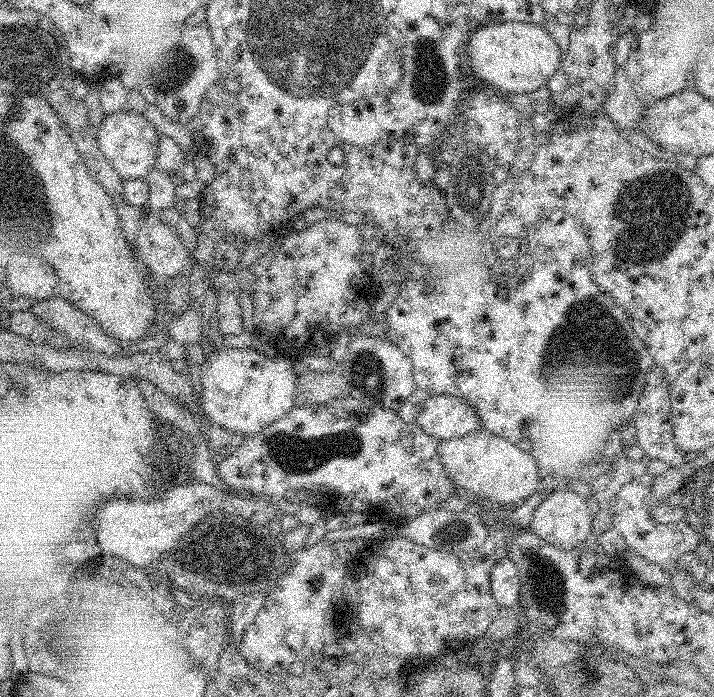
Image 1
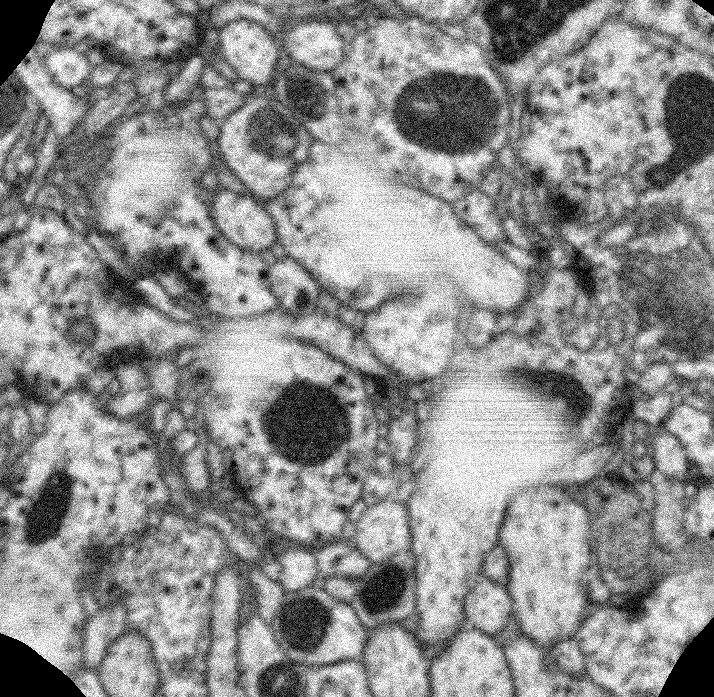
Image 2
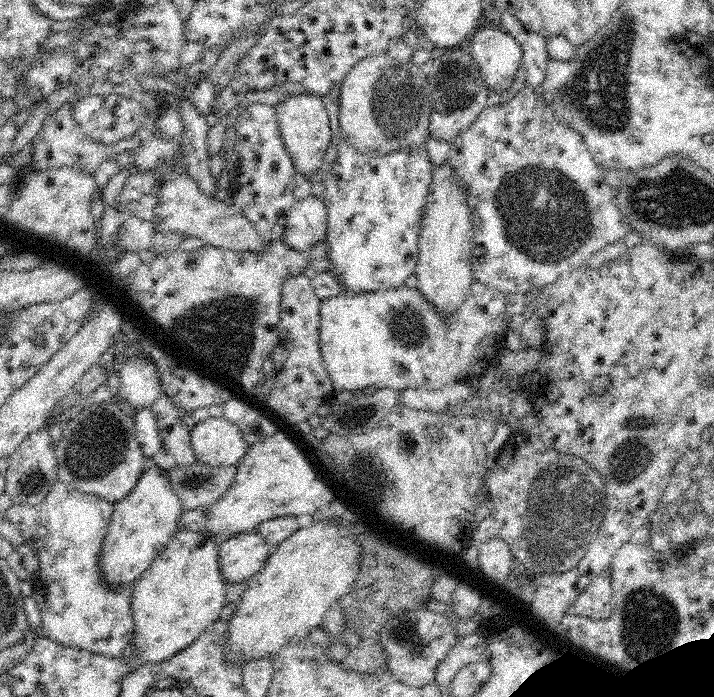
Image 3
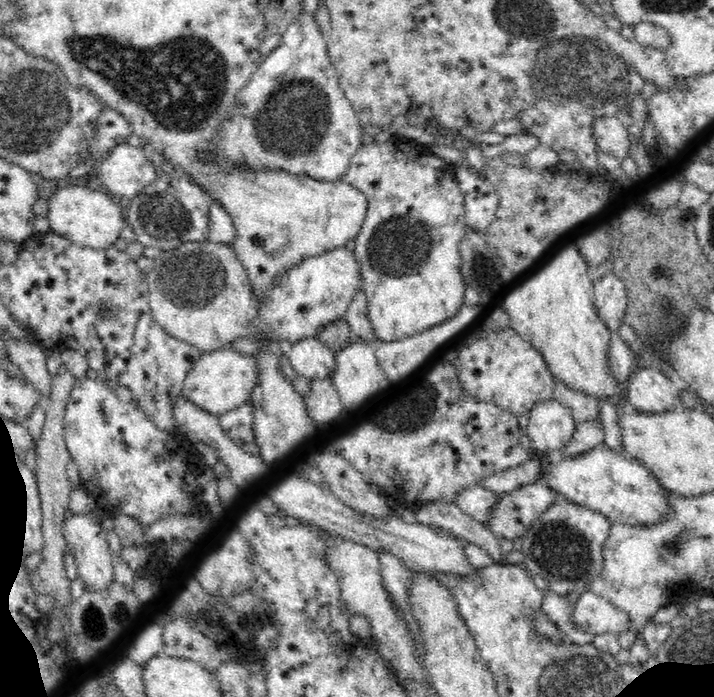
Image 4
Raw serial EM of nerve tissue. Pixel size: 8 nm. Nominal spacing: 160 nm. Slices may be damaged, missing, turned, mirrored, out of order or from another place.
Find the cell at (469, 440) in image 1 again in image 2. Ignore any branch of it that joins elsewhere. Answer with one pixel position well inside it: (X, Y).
(262, 142)

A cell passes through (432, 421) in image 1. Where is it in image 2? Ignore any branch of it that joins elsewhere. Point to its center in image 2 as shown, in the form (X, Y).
(247, 224)

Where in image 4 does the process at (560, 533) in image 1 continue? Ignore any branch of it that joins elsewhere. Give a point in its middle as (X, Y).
(91, 219)

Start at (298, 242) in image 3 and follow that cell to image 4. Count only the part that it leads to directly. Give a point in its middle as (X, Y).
(310, 358)

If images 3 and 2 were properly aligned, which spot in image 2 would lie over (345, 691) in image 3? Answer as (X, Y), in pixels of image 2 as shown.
(649, 621)

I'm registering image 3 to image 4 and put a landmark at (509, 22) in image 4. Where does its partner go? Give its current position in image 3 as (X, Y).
(621, 443)

